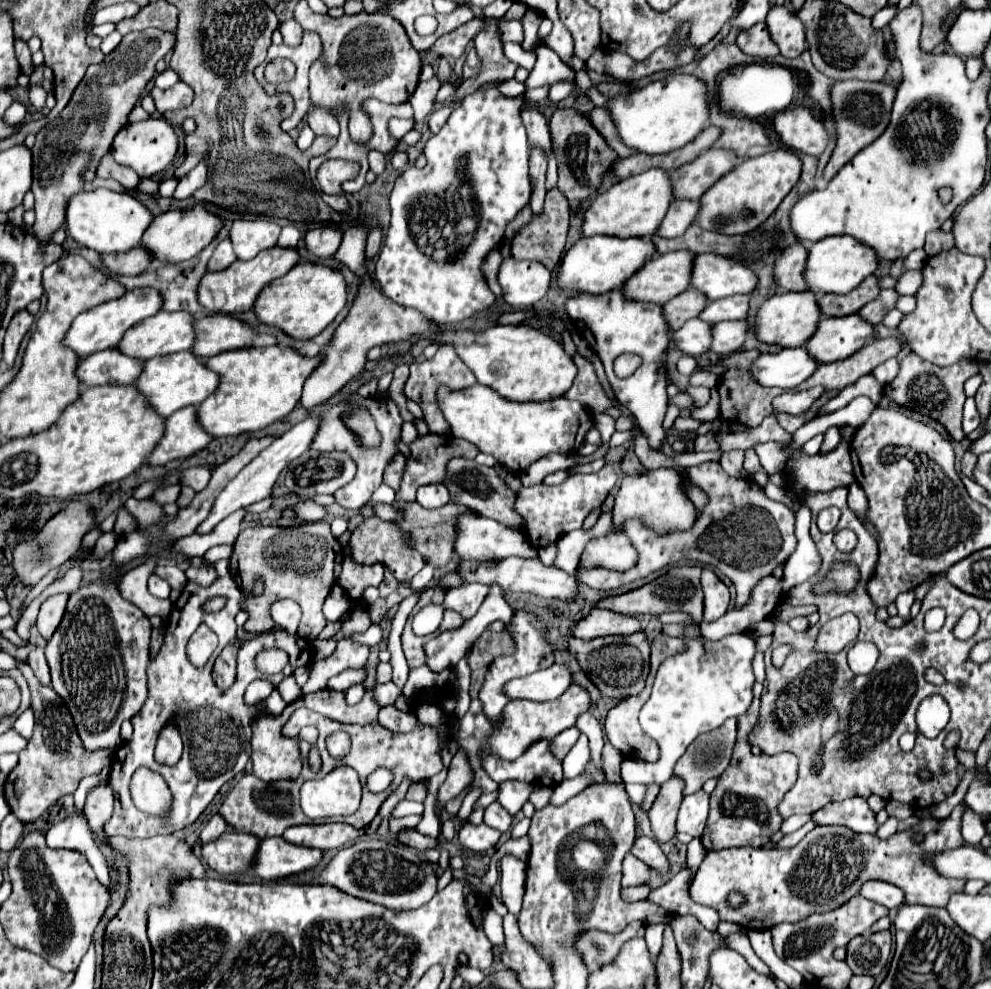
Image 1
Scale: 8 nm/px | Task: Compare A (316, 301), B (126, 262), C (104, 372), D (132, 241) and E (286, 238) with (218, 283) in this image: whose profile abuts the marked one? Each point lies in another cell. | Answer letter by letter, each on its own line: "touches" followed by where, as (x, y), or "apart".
A: touches (272, 281)
B: apart
C: apart
D: apart
E: touches (286, 246)

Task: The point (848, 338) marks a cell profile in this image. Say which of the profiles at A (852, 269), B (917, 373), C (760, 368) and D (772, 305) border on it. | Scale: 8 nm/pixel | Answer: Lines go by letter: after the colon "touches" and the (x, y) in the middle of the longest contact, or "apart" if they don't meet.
A: apart
B: apart
C: touches (812, 355)
D: touches (814, 332)

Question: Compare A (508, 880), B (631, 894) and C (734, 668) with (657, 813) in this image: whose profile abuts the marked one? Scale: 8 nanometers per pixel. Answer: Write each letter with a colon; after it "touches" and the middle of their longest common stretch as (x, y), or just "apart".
A: apart
B: apart
C: touches (666, 780)

